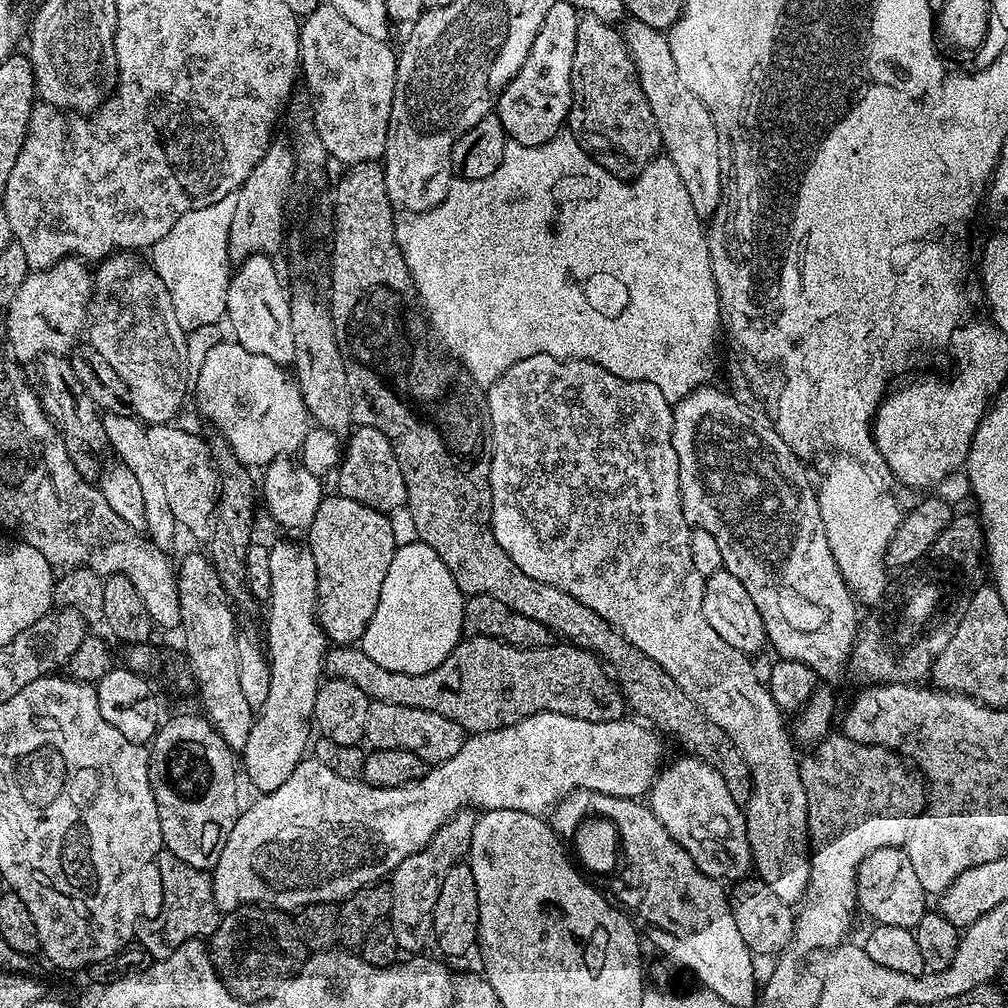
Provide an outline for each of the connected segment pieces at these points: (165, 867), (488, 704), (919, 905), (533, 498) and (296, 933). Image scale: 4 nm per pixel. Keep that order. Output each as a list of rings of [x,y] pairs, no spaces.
[[[162,848],[156,856],[156,865],[162,879],[162,906],[158,914],[145,917],[136,925],[135,939],[138,944],[150,953],[153,961],[165,960],[188,940],[195,939],[199,932],[198,924],[206,924],[213,918],[216,910],[212,900],[214,898],[214,884],[210,878],[211,873],[202,868],[188,866],[172,851]]]
[[[485,636],[461,639],[456,649],[434,670],[426,674],[402,674],[378,666],[358,646],[332,646],[324,653],[324,672],[334,680],[349,680],[372,700],[385,700],[398,706],[418,706],[418,710],[434,710],[450,722],[458,722],[465,733],[496,731],[512,726],[539,712],[570,715],[586,722],[610,722],[625,715],[626,705],[620,688],[612,679],[605,663],[593,652],[567,642],[553,642],[541,648],[519,648]]]
[[[903,847],[874,850],[874,854],[867,856],[858,866],[856,902],[859,911],[865,912],[872,922],[915,930],[926,911],[924,899],[926,893],[922,882],[918,882],[918,874]]]
[[[538,354],[525,360],[514,362],[502,373],[493,384],[487,385],[486,395],[488,398],[488,422],[490,425],[490,447],[492,450],[492,461],[490,462],[490,494],[492,495],[492,533],[510,554],[514,566],[522,570],[530,578],[534,578],[543,584],[554,586],[582,602],[582,606],[590,606],[594,614],[606,618],[613,628],[627,638],[631,644],[638,646],[642,654],[654,658],[682,690],[697,704],[710,718],[710,722],[718,722],[722,730],[734,742],[736,749],[742,754],[746,766],[752,775],[752,790],[748,794],[748,803],[744,814],[748,841],[752,851],[752,863],[755,875],[782,902],[793,906],[799,905],[804,899],[804,891],[808,889],[808,879],[812,862],[810,859],[810,841],[808,838],[808,803],[806,802],[806,790],[802,786],[800,777],[800,766],[796,752],[792,749],[793,737],[784,729],[785,713],[774,702],[774,698],[768,693],[768,685],[756,673],[756,668],[751,664],[749,653],[742,650],[734,650],[734,646],[727,644],[724,639],[718,638],[718,633],[706,622],[706,614],[702,614],[702,598],[704,597],[705,577],[700,576],[694,568],[693,559],[690,556],[690,540],[693,529],[686,522],[682,514],[682,498],[678,486],[678,454],[674,454],[674,442],[672,441],[672,410],[673,405],[654,386],[654,382],[645,380],[623,380],[610,370],[598,366],[593,360],[555,360],[552,356]]]
[[[265,906],[233,907],[232,912],[216,928],[216,933],[210,940],[210,955],[214,970],[223,980],[224,985],[231,990],[233,996],[241,1000],[265,1000],[276,991],[281,982],[287,981],[299,969],[306,959],[306,949],[296,921],[287,911],[277,911]]]

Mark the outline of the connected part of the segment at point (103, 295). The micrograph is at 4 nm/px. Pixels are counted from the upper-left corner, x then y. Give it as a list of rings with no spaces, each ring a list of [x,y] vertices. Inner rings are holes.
[[[117,250],[111,256],[105,256],[99,263],[99,266],[94,272],[94,285],[92,293],[92,303],[90,305],[90,327],[87,329],[86,336],[92,339],[90,348],[100,354],[118,372],[123,382],[126,382],[126,387],[129,390],[130,408],[133,413],[135,411],[142,419],[145,420],[145,425],[151,426],[154,424],[170,424],[177,418],[176,415],[180,412],[180,407],[184,404],[184,399],[189,399],[190,396],[190,372],[188,376],[188,340],[186,331],[178,324],[178,317],[174,310],[174,302],[171,300],[170,290],[167,289],[166,282],[162,280],[152,264],[147,259],[139,260],[137,253],[132,250]]]

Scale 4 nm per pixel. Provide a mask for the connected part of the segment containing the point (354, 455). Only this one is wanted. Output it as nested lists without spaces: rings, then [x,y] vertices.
[[[356,426],[351,429],[348,438],[343,445],[342,459],[334,476],[335,491],[341,496],[354,499],[362,506],[387,514],[407,505],[406,482],[386,434],[382,434],[382,430]]]

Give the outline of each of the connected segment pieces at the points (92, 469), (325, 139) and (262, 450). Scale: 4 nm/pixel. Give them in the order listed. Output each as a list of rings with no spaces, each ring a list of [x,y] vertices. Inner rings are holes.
[[[45,356],[39,361],[39,364],[40,376],[42,379],[44,379],[44,392],[42,388],[42,403],[44,405],[45,412],[48,413],[48,419],[52,421],[55,431],[59,432],[60,437],[62,438],[62,442],[66,446],[66,454],[70,454],[70,462],[74,462],[74,466],[78,470],[78,474],[82,474],[82,478],[95,481],[102,471],[102,463],[100,464],[100,460],[98,457],[96,457],[96,455],[98,455],[99,452],[103,450],[103,448],[106,448],[106,441],[104,439],[105,421],[103,419],[100,420],[100,417],[102,417],[102,412],[99,408],[96,407],[95,402],[92,398],[90,398],[89,394],[87,394],[86,387],[82,386],[82,382],[78,380],[78,375],[76,375],[75,371],[72,369],[71,359],[62,356]]]
[[[326,2],[317,3],[315,10],[303,17],[300,24],[300,66],[303,81],[305,78],[308,82],[308,92],[312,95],[311,121],[329,157],[333,161],[341,160],[341,165],[380,160],[386,150],[398,56],[394,48],[392,52],[391,46],[384,42],[379,36],[358,30],[354,22],[348,22],[334,6]]]
[[[216,344],[204,356],[200,373],[194,376],[194,400],[200,403],[200,412],[217,428],[219,435],[232,447],[232,452],[243,464],[267,466],[273,460],[291,457],[299,453],[310,427],[308,408],[300,397],[300,387],[291,375],[284,376],[279,364],[262,358],[262,354],[250,354],[242,345]]]

